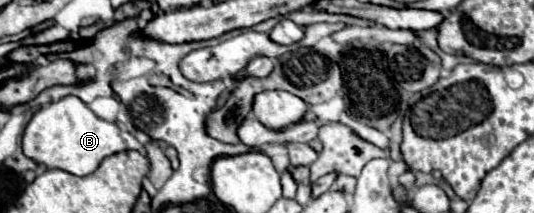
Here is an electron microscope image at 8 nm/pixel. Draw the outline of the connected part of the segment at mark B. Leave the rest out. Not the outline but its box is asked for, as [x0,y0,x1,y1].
[22,96,144,176]

